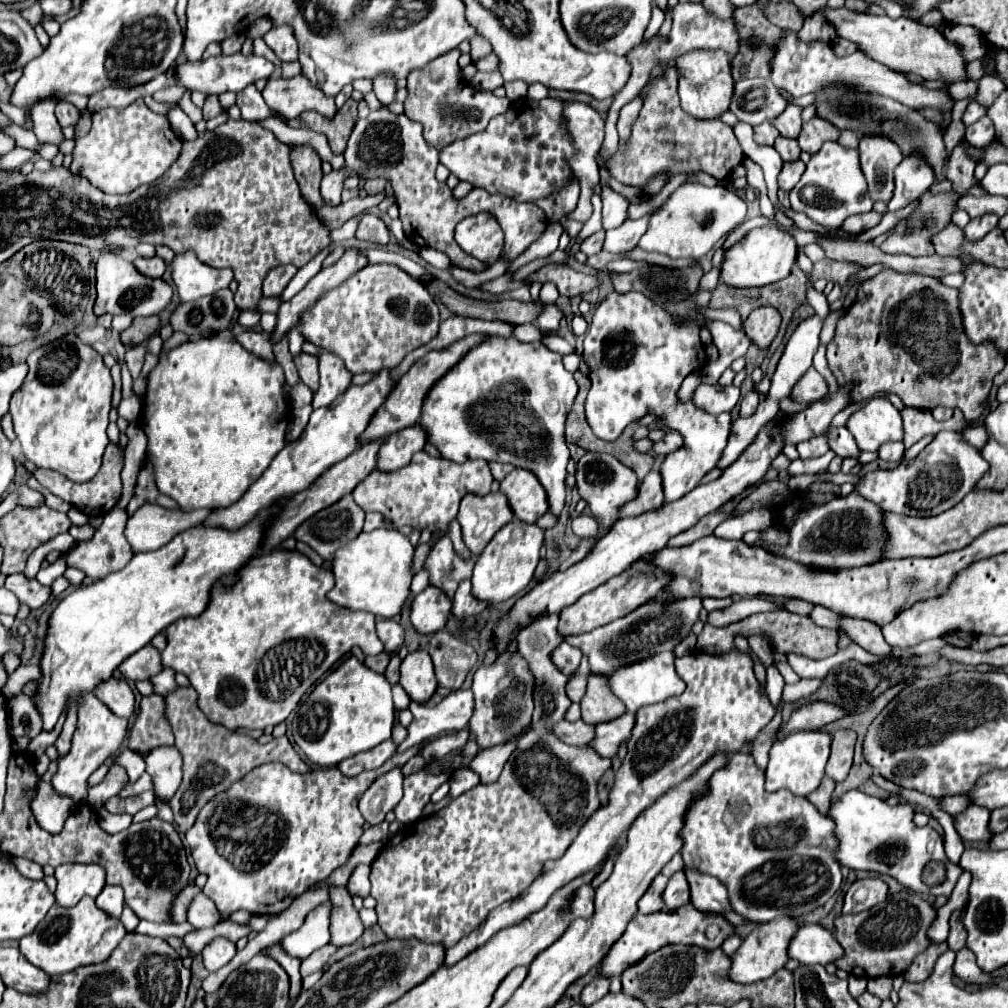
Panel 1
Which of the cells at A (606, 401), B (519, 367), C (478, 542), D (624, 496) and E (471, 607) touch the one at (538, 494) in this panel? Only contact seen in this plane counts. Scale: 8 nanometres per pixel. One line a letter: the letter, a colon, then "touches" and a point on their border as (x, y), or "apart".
A: apart
B: touches (538, 482)
C: touches (507, 503)
D: apart
E: apart

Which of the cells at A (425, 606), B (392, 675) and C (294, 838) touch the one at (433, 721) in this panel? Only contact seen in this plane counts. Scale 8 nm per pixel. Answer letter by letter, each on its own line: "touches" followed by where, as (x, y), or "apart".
A: apart
B: apart
C: touches (411, 746)

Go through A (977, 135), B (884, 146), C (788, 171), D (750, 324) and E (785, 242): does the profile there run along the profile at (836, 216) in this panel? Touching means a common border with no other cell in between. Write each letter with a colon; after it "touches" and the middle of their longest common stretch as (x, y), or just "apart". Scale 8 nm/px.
A: apart
B: touches (864, 176)
C: touches (800, 178)
D: apart
E: apart

